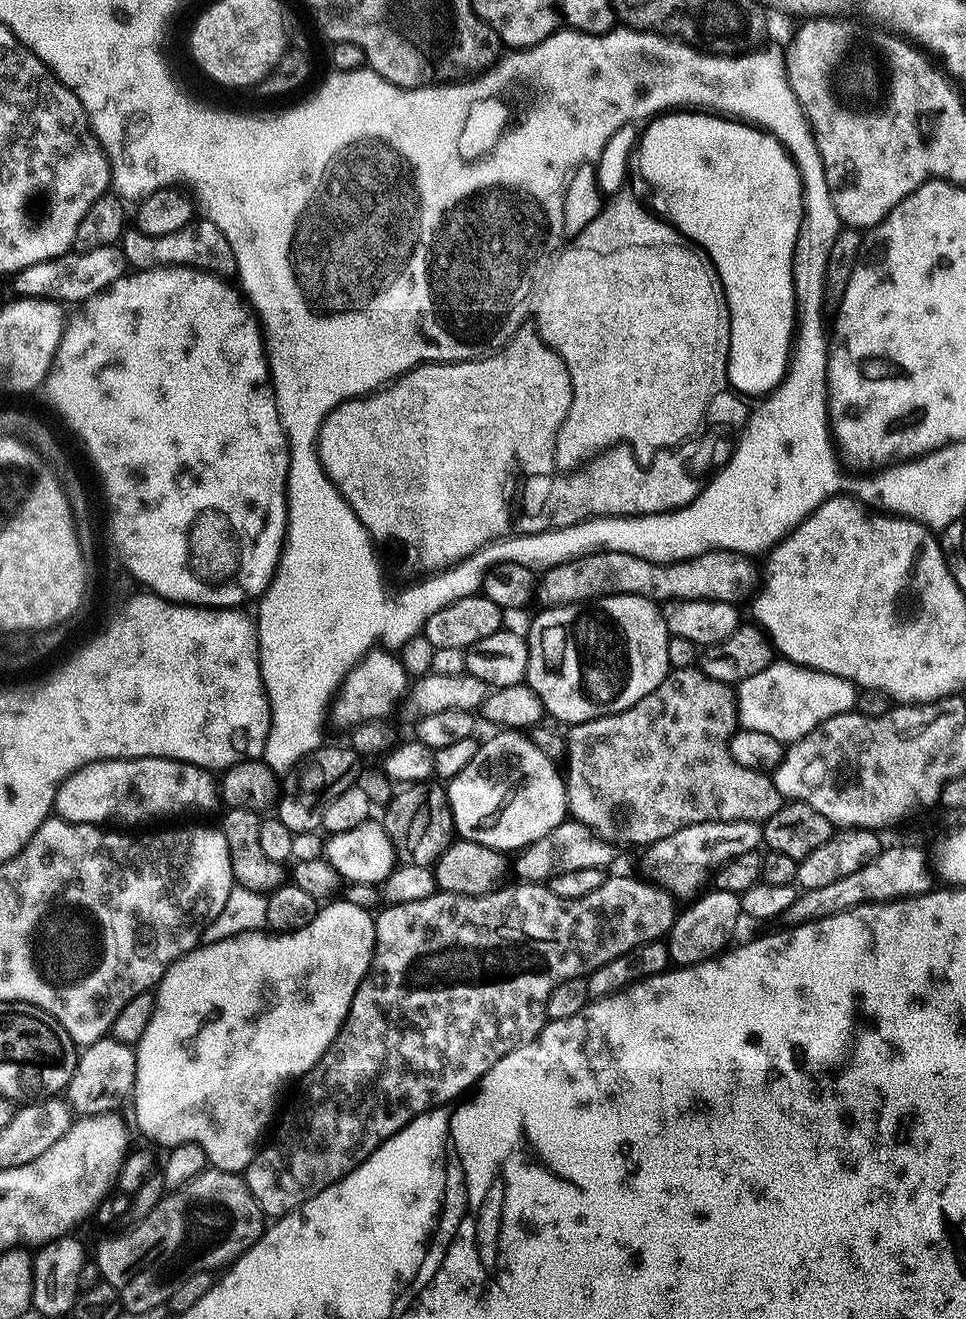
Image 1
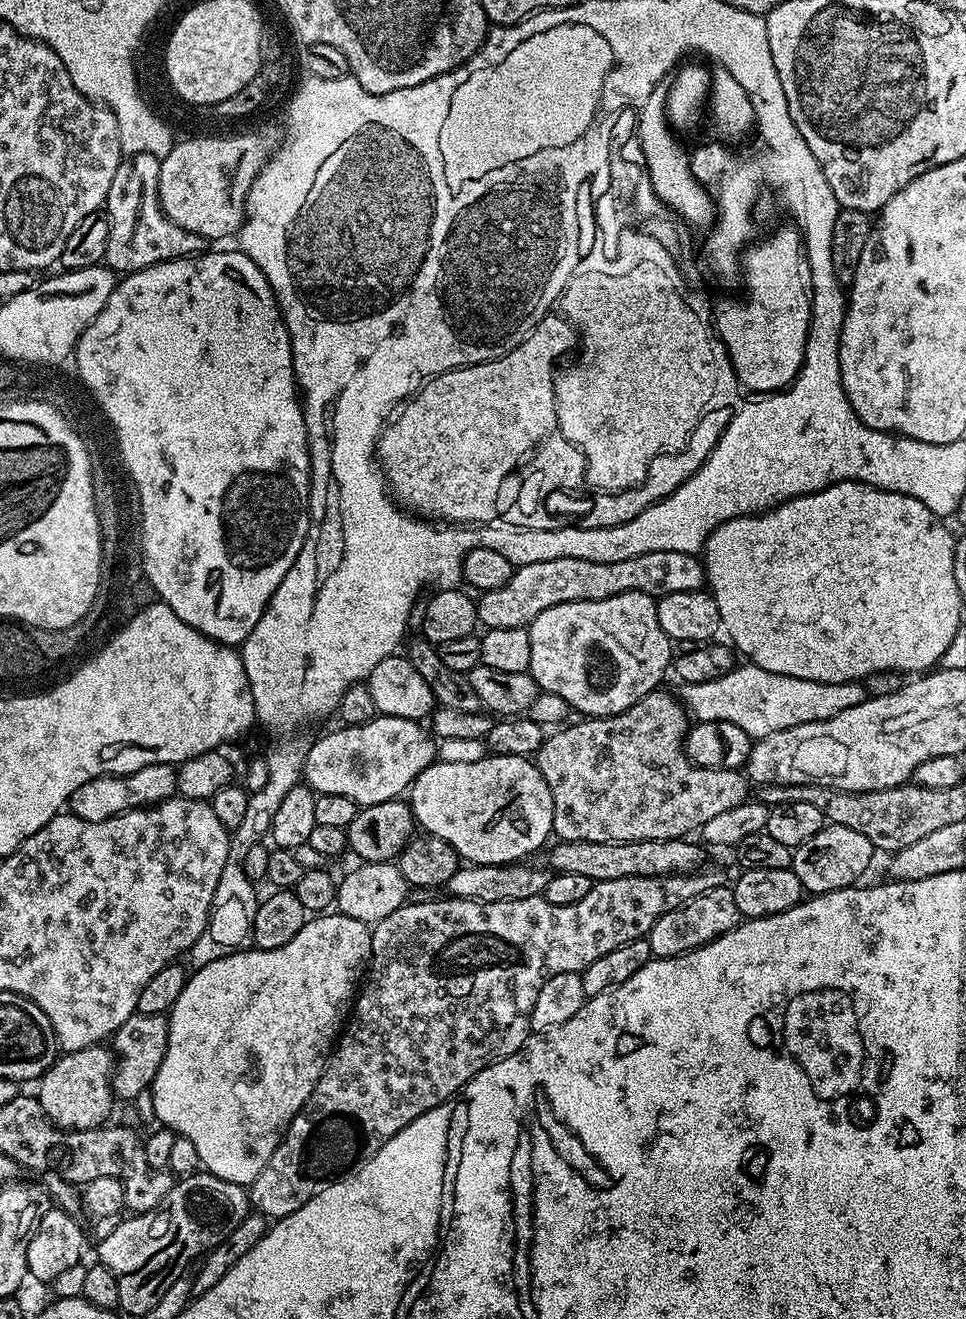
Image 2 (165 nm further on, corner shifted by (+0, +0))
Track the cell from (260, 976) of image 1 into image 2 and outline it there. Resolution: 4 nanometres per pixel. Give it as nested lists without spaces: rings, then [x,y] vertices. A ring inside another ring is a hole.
[[[320,914],[315,918],[305,919],[302,930],[286,942],[286,946],[278,946],[274,950],[262,950],[253,947],[252,952],[241,950],[231,952],[226,958],[218,958],[218,962],[210,962],[206,966],[195,969],[189,975],[186,986],[182,986],[182,994],[178,994],[178,1002],[174,1002],[172,1011],[167,1013],[168,1041],[166,1042],[166,1058],[162,1058],[162,1066],[158,1066],[158,1074],[150,1089],[152,1096],[152,1112],[160,1119],[165,1128],[172,1129],[177,1137],[189,1139],[198,1150],[201,1165],[231,1184],[251,1186],[254,1178],[262,1174],[266,1162],[270,1162],[270,1154],[280,1144],[286,1134],[290,1122],[302,1110],[306,1098],[314,1090],[318,1078],[322,1074],[328,1057],[332,1055],[334,1045],[349,1019],[358,995],[358,989],[365,979],[372,958],[372,928],[362,921],[343,914]]]

